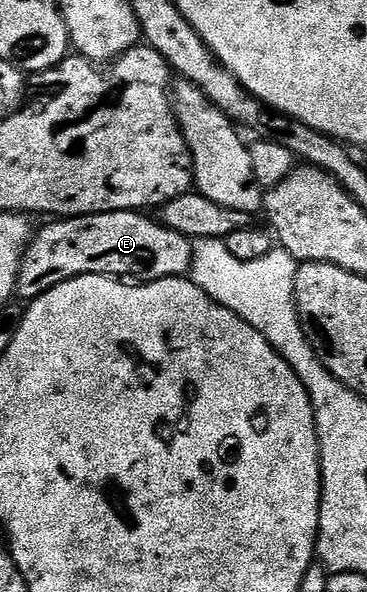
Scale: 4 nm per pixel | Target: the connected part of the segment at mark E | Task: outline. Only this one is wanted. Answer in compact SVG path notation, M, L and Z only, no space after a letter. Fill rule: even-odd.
M108 211L107 213L99 213L98 215L74 215L72 217L61 217L56 221L49 221L45 228L38 230L30 239L28 247L25 249L25 255L21 258L21 271L17 275L16 294L22 295L25 301L38 299L43 293L47 293L47 289L51 289L55 285L59 285L63 281L71 281L80 275L107 275L110 277L133 277L129 275L138 275L138 280L152 281L155 279L180 279L190 274L193 265L193 240L185 235L175 233L170 227L158 221L156 218L148 219L148 214L140 211Z

